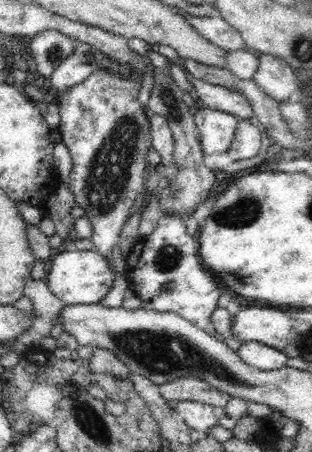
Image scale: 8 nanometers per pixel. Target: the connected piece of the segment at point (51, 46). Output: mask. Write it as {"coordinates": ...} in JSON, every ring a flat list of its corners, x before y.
{"coordinates":[[45,29,37,32,31,39,31,55,35,59,35,65,39,75,49,80,53,71,67,59,73,50,75,37,57,29]]}

